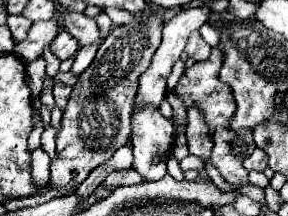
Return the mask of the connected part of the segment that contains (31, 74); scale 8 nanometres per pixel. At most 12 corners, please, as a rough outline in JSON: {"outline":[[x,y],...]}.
{"outline":[[45,59],[27,65],[33,107],[41,107],[39,93],[45,79]]}

